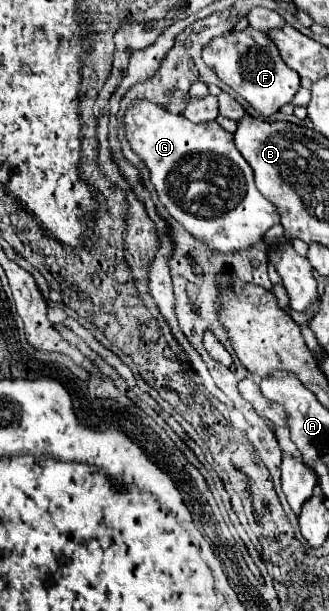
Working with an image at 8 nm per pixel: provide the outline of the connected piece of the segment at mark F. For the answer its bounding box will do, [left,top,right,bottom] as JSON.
[201,27,299,117]

